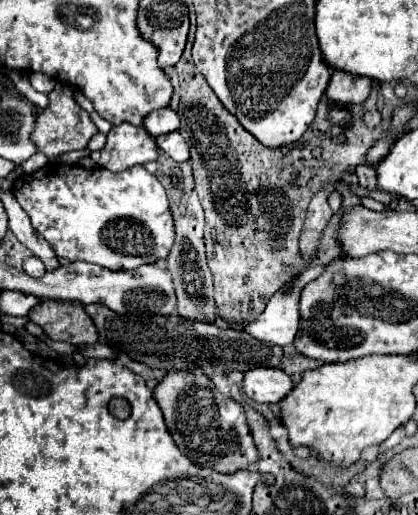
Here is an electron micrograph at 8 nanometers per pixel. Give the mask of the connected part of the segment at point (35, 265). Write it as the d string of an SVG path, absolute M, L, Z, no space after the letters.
M31 256L31 258L27 258L25 262L23 262L23 270L31 276L31 278L41 278L47 270L45 270L45 266L41 264L41 260L37 260L35 256Z

